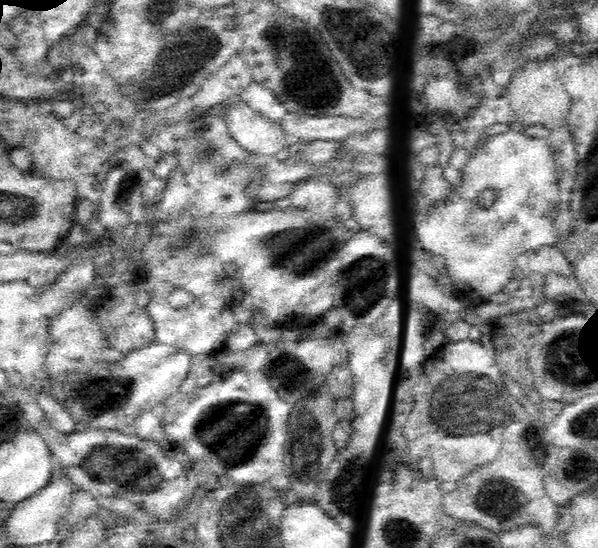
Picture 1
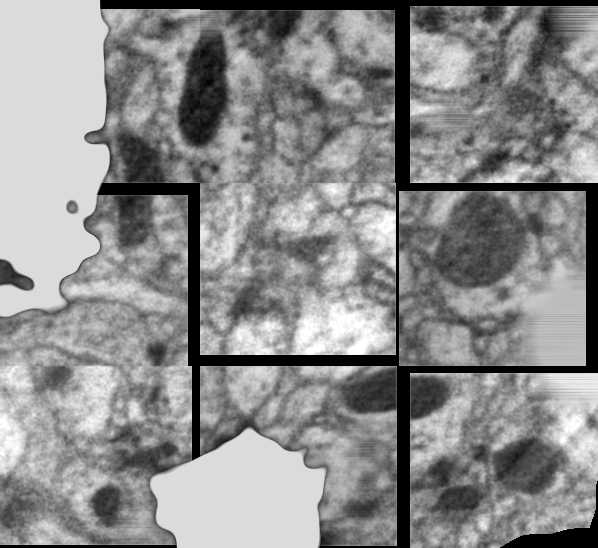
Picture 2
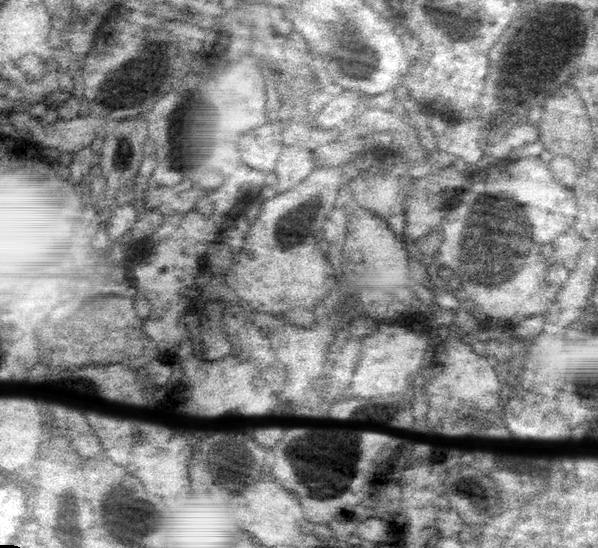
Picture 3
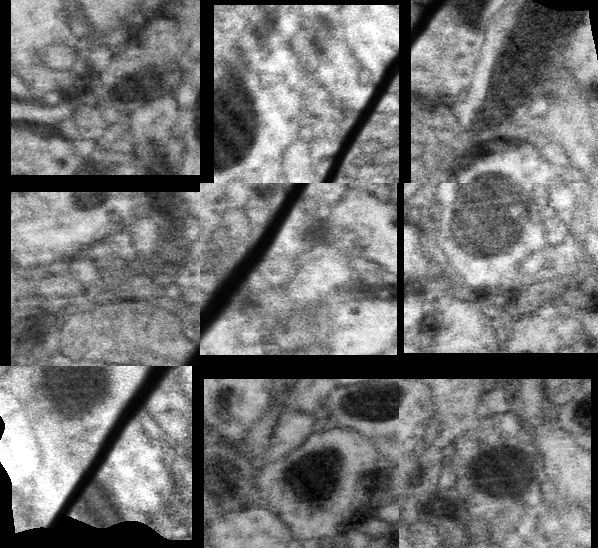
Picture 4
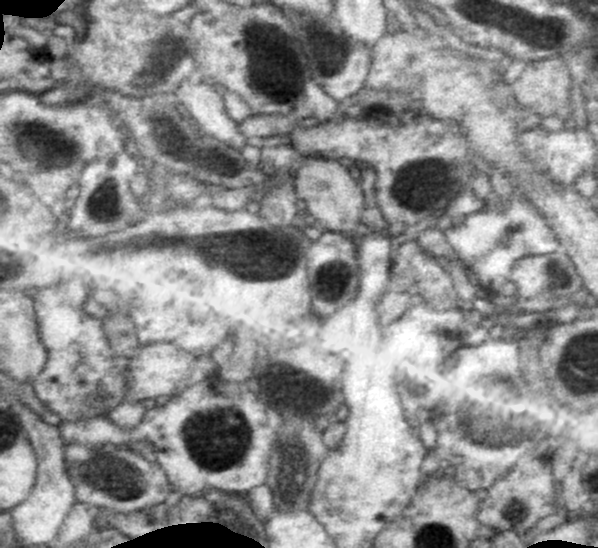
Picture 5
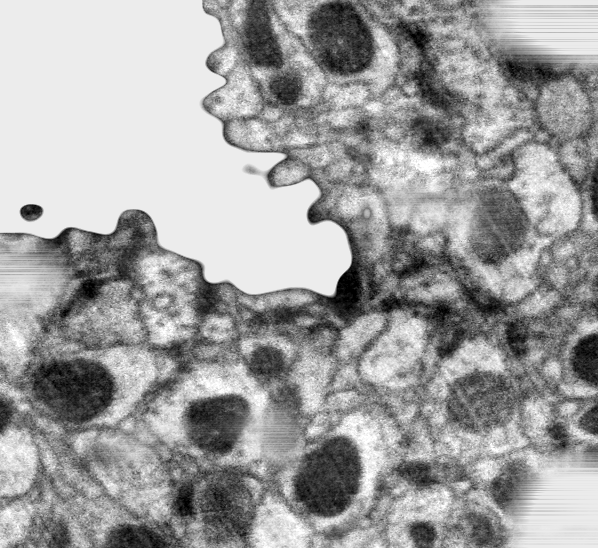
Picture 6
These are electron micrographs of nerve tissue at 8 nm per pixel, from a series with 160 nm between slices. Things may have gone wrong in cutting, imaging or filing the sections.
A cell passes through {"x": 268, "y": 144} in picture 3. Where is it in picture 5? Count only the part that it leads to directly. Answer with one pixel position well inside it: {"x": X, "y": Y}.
{"x": 207, "y": 106}

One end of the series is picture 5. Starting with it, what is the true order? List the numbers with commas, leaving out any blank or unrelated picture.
5, 1, 6, 3, 4, 2

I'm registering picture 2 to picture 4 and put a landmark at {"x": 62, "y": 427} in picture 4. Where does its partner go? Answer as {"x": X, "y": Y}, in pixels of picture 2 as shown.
{"x": 45, "y": 421}

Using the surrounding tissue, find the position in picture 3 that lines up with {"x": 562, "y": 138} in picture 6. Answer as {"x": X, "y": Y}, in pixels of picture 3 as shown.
{"x": 561, "y": 145}

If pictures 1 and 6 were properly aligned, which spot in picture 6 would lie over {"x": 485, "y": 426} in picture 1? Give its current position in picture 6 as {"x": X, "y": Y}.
{"x": 504, "y": 428}

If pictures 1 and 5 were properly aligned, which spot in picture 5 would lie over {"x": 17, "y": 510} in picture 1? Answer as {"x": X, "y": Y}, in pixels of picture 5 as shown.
{"x": 12, "y": 512}

